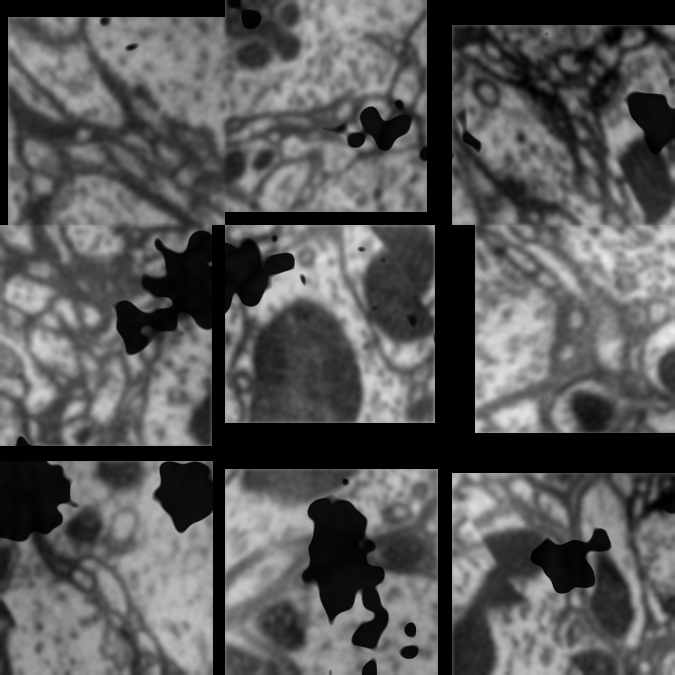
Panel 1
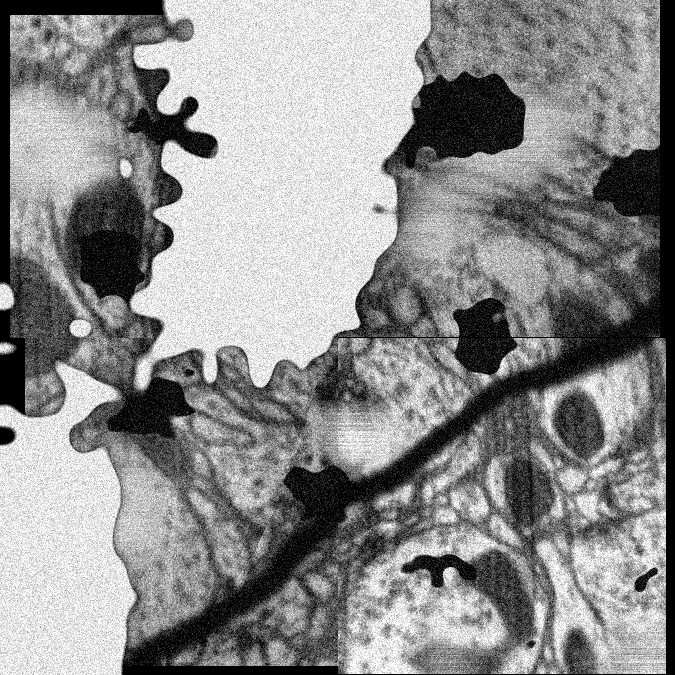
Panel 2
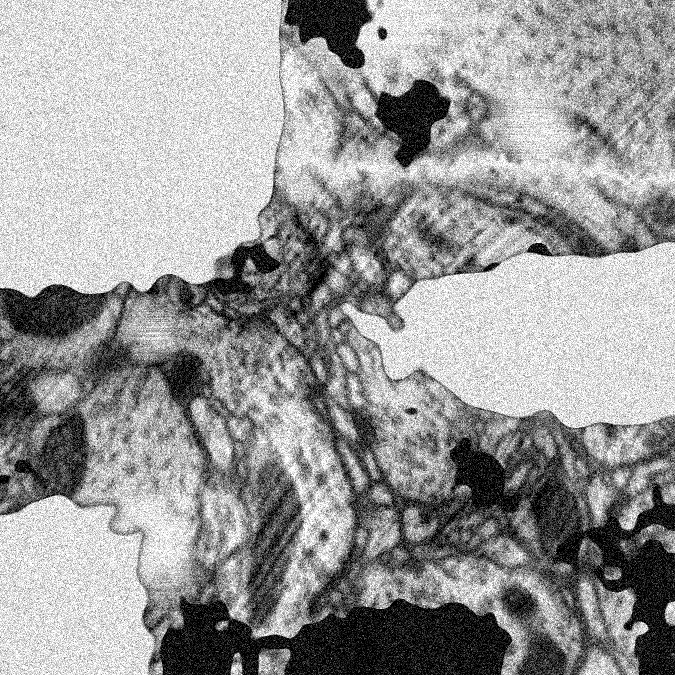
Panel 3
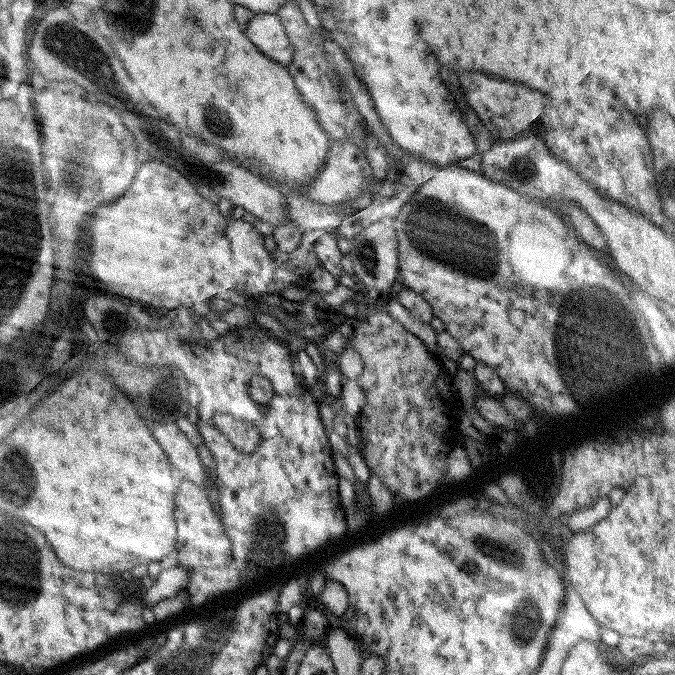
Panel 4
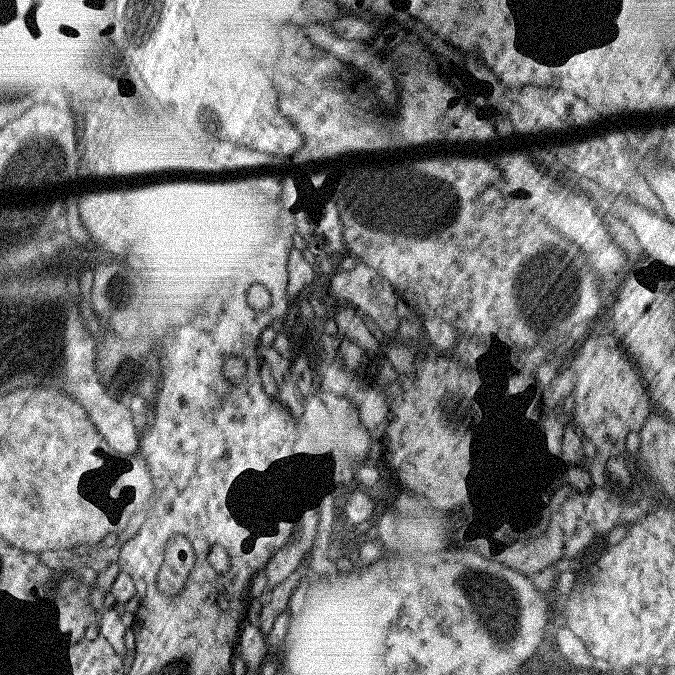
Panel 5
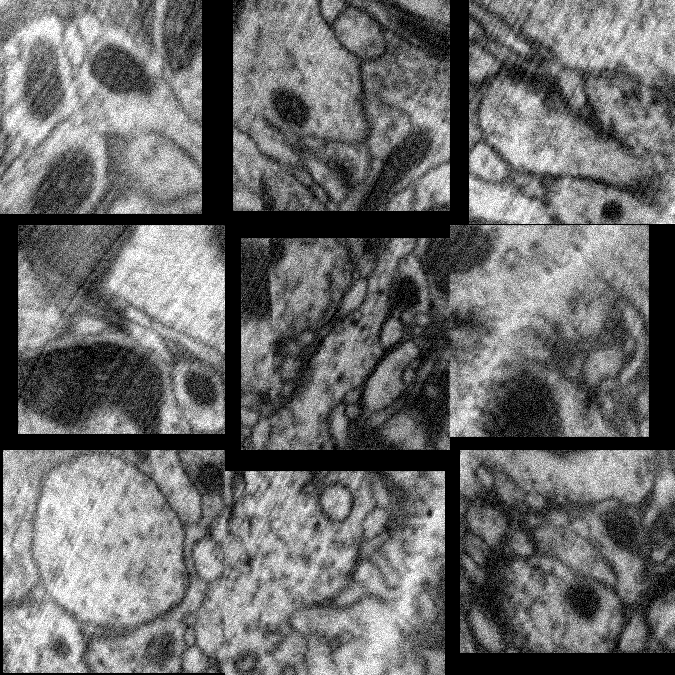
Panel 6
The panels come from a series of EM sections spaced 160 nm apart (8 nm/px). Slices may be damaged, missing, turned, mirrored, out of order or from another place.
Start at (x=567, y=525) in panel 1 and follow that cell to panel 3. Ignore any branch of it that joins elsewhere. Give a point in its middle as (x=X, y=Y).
(x=502, y=549)

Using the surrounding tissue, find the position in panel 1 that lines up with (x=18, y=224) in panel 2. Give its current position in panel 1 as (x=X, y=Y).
(x=314, y=257)

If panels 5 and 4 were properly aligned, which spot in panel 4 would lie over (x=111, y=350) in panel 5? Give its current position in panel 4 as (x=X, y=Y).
(x=152, y=367)

